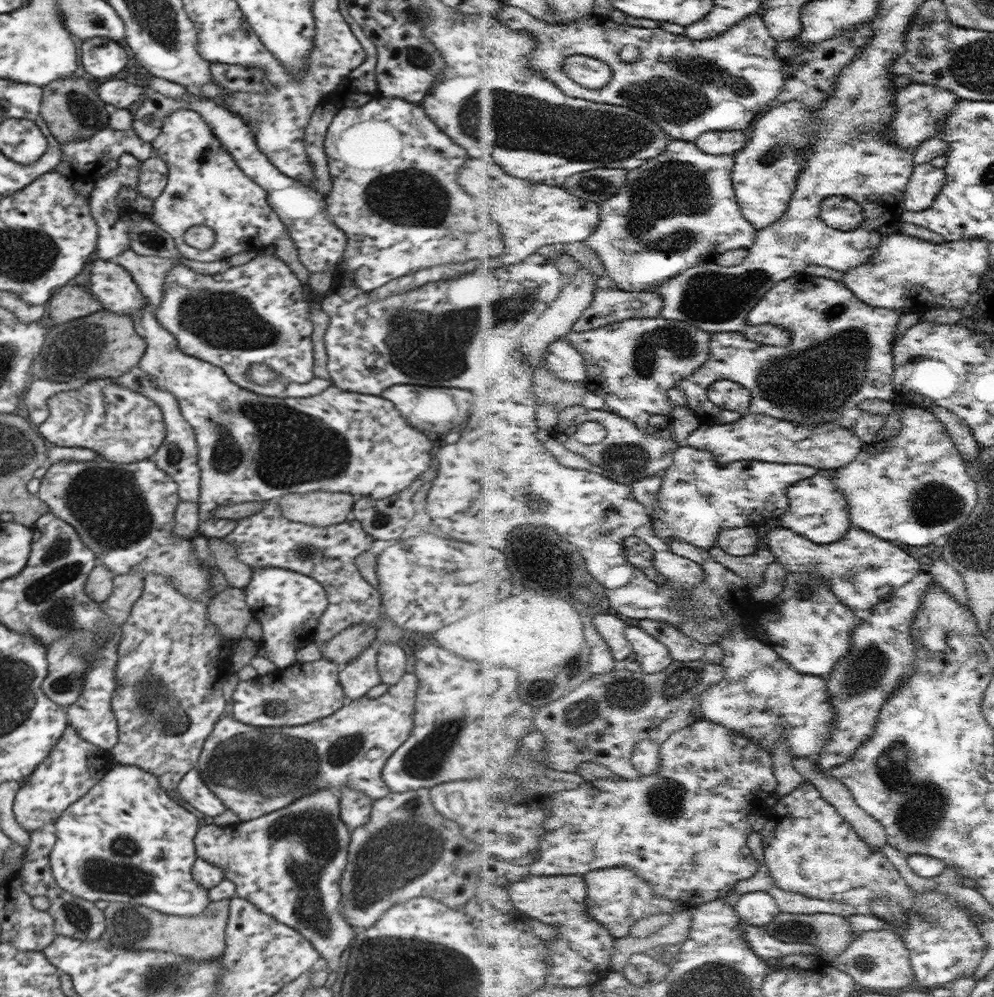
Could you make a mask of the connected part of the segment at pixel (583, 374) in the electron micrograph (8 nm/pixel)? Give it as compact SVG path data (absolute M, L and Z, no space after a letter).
M567 337L552 343L546 363L551 366L552 372L557 378L571 382L588 381L589 372L586 357Z

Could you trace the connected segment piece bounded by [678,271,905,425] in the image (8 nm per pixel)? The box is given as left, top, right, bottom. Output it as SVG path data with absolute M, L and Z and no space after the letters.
M800 271L798 275L779 282L751 312L750 325L777 324L792 331L792 342L788 346L774 346L750 340L745 331L713 333L711 340L711 360L693 375L679 382L689 398L689 406L703 423L732 424L742 419L744 414L727 410L714 404L708 398L708 389L718 380L733 380L752 392L750 411L760 415L770 415L799 424L821 424L838 422L848 410L857 408L864 400L881 398L894 402L897 398L895 374L895 341L898 324L905 310L879 310L864 302L845 281L814 276Z

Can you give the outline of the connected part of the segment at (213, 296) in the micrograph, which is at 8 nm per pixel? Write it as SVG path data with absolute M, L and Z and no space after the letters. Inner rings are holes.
M258 253L242 266L229 267L215 275L194 272L194 267L180 262L168 272L164 281L160 304L153 310L157 328L174 336L174 345L188 356L219 366L232 383L260 396L279 397L288 384L307 384L315 377L311 304L307 290L296 273L276 255ZM267 364L277 372L279 380L271 385L257 385L247 378L249 365Z

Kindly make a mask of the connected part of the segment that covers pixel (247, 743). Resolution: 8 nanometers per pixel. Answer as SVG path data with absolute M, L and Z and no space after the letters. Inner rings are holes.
M409 670L382 696L375 699L364 696L347 701L332 716L304 726L262 728L240 723L224 715L203 744L196 769L204 784L222 801L225 808L238 816L240 823L280 810L299 798L324 788L338 791L343 786L351 786L371 800L384 798L391 790L382 778L382 771L390 755L410 736L414 728L417 690L418 677ZM372 748L382 750L382 755L370 760L366 754Z

